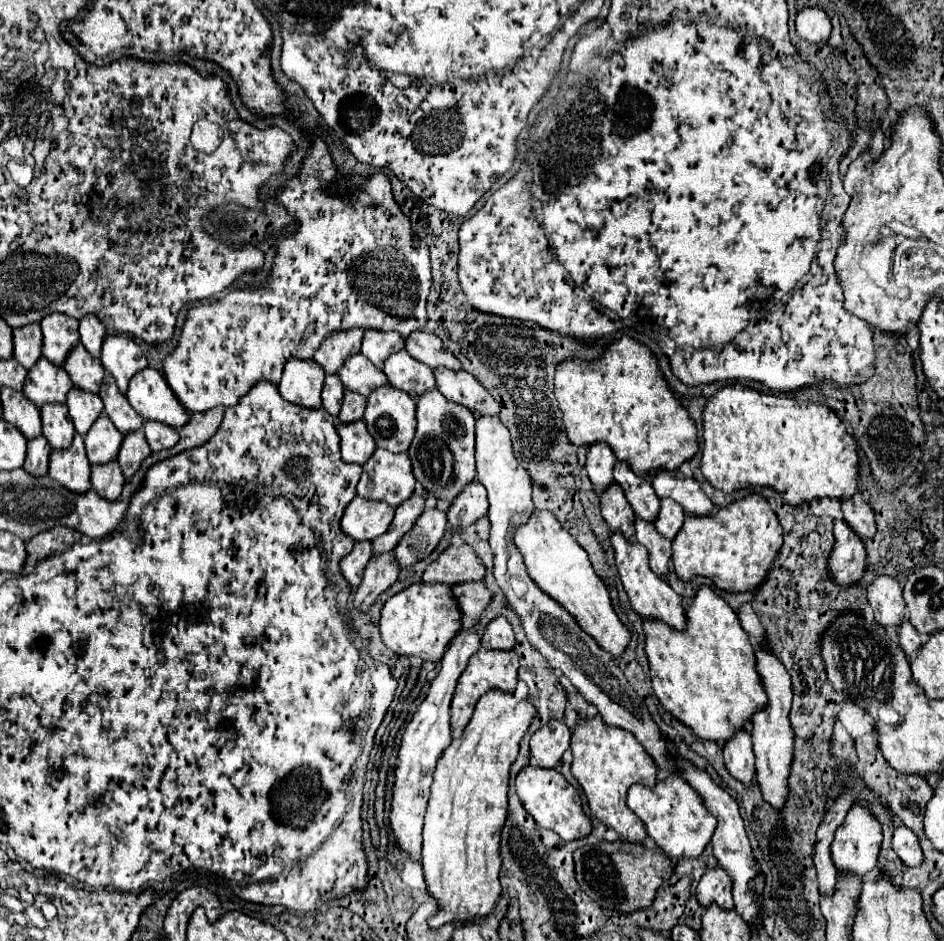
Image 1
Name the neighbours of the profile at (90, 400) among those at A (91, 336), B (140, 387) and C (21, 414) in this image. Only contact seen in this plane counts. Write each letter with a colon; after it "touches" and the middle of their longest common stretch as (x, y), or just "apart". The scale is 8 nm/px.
A: apart
B: apart
C: apart

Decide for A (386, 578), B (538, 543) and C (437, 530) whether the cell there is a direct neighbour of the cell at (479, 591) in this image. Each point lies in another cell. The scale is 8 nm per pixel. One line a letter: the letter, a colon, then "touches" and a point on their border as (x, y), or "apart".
A: apart
B: apart
C: apart

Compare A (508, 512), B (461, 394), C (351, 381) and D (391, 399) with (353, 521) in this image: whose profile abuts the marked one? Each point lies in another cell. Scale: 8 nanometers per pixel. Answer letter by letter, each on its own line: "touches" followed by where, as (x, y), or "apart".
A: apart
B: apart
C: apart
D: apart

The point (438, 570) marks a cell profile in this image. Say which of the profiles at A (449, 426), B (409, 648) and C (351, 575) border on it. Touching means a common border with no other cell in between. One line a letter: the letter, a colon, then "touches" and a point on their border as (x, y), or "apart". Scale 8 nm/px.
A: apart
B: touches (437, 582)
C: apart

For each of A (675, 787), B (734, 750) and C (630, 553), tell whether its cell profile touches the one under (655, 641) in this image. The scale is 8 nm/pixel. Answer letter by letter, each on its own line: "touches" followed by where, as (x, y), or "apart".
A: apart
B: touches (733, 734)
C: touches (668, 623)

